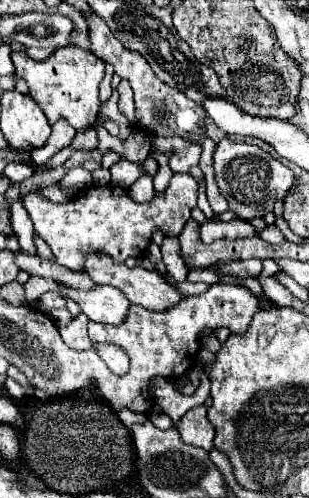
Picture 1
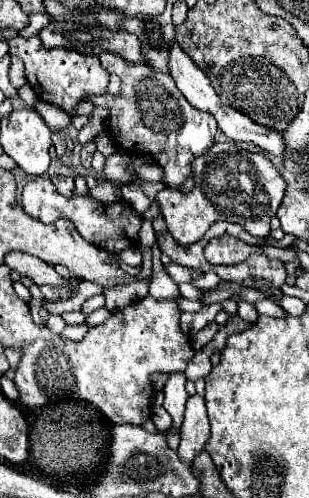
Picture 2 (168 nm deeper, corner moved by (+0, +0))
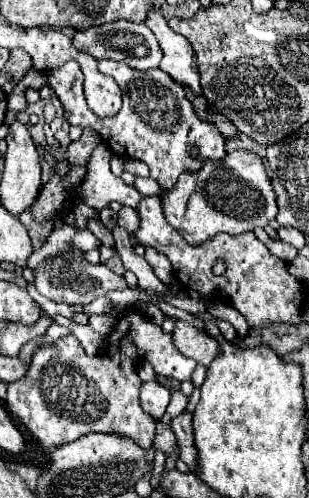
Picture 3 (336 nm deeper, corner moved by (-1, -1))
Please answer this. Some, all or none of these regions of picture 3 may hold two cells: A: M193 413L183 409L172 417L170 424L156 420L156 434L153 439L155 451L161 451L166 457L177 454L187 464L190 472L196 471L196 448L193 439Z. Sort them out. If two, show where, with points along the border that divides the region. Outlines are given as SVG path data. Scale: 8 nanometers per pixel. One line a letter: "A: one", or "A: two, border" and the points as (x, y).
A: two, border (169, 425), (179, 450), (176, 453)

